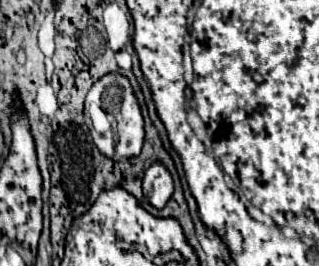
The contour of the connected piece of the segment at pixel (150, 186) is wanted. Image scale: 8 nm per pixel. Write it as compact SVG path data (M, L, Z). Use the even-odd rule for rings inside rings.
M155 162L151 168L145 170L143 176L143 196L145 202L151 204L153 208L161 210L167 206L169 198L173 194L173 180L167 168L159 162Z

